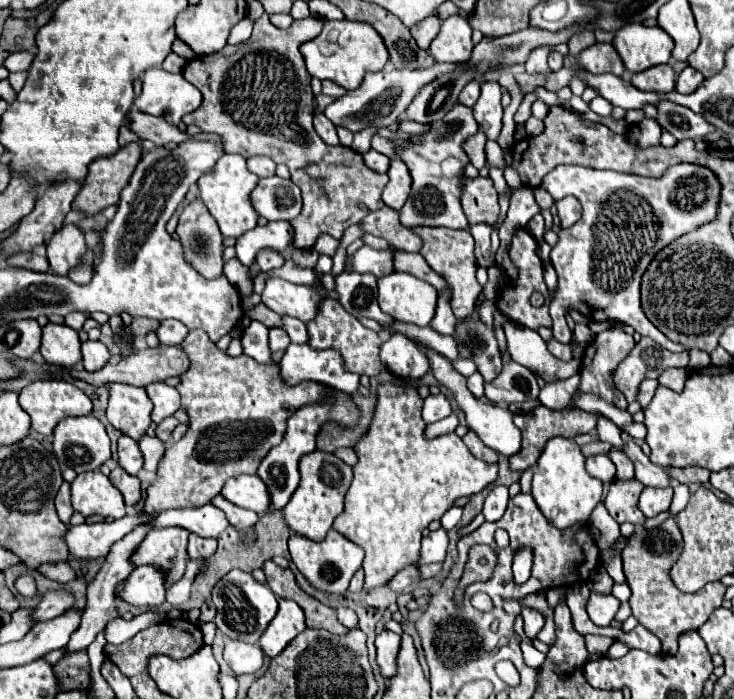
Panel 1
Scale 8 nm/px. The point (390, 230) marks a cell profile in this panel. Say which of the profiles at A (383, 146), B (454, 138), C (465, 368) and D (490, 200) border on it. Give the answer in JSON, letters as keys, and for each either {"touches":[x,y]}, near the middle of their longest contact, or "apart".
{"A":"apart","B":{"touches":[401,222]},"C":"apart","D":"apart"}

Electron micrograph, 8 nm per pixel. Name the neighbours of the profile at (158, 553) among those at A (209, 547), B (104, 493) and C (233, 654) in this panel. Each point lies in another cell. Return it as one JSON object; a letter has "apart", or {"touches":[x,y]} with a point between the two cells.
{"A":{"touches":[186,544]},"B":"apart","C":"apart"}

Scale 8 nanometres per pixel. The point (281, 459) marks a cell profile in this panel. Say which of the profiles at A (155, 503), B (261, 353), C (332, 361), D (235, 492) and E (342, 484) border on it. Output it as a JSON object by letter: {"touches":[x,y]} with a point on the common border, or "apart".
{"A":{"touches":[286,428]},"B":"apart","C":{"touches":[341,390]},"D":{"touches":[267,488]},"E":{"touches":[300,477]}}

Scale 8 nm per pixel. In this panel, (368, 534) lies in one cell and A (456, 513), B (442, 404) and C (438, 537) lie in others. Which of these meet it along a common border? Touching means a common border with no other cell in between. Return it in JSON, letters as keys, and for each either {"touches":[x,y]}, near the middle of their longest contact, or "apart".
{"A":{"touches":[446,512]},"B":{"touches":[421,413]},"C":{"touches":[420,551]}}

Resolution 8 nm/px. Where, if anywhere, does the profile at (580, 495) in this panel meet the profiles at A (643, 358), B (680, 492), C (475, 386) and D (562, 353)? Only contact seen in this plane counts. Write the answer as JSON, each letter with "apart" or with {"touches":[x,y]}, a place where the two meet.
{"A":"apart","B":"apart","C":"apart","D":"apart"}

